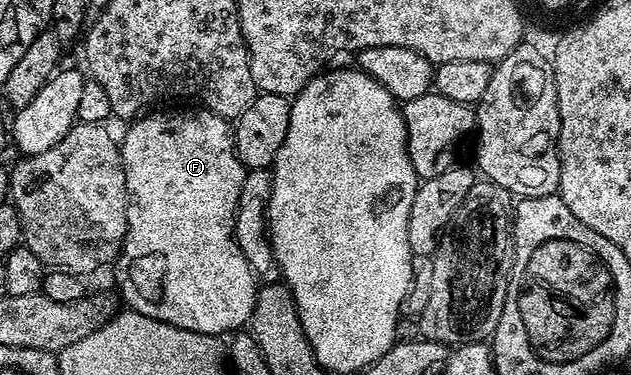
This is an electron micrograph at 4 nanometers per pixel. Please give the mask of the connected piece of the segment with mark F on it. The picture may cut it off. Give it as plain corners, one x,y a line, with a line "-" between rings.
198,111
175,112
172,116
144,114
128,127
132,128
124,134
123,140
121,136
119,157
125,170
125,186
127,187
127,233
123,239
123,249
119,251
119,255
113,261
113,269
115,268
115,280
119,283
118,295
130,311
140,312
149,318
172,324
173,327
181,330
223,338
226,337
226,332
235,334
250,321
257,291
256,278
251,272
249,262
245,262
245,254
241,254
234,238
235,211
239,205
241,182
245,175
245,169
235,152
232,125
215,112

